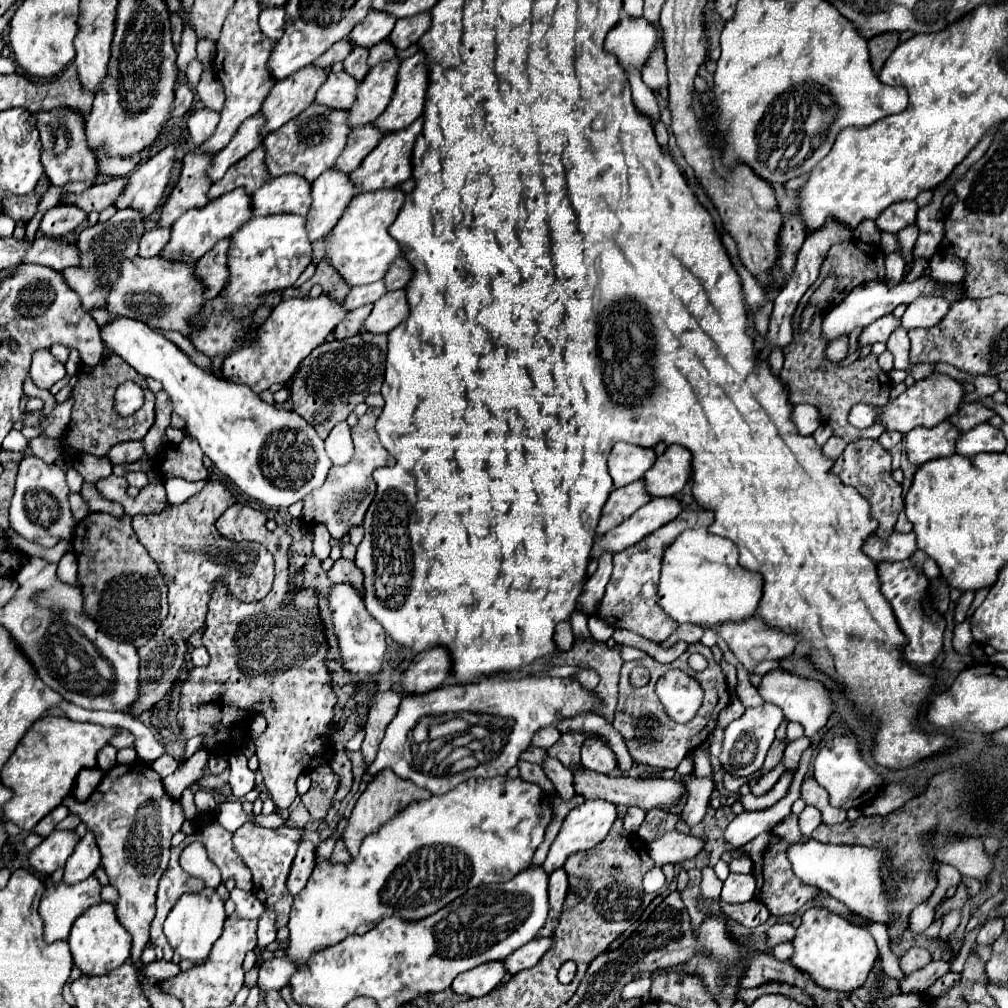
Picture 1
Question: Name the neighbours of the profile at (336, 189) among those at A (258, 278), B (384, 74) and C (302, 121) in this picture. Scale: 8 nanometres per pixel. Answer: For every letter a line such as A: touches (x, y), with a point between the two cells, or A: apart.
A: touches (307, 231)
B: apart
C: touches (321, 174)

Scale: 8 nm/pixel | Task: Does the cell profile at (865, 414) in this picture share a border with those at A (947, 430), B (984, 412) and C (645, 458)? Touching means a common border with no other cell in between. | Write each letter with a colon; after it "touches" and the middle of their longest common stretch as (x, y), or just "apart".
A: touches (925, 426)
B: touches (956, 411)
C: apart

